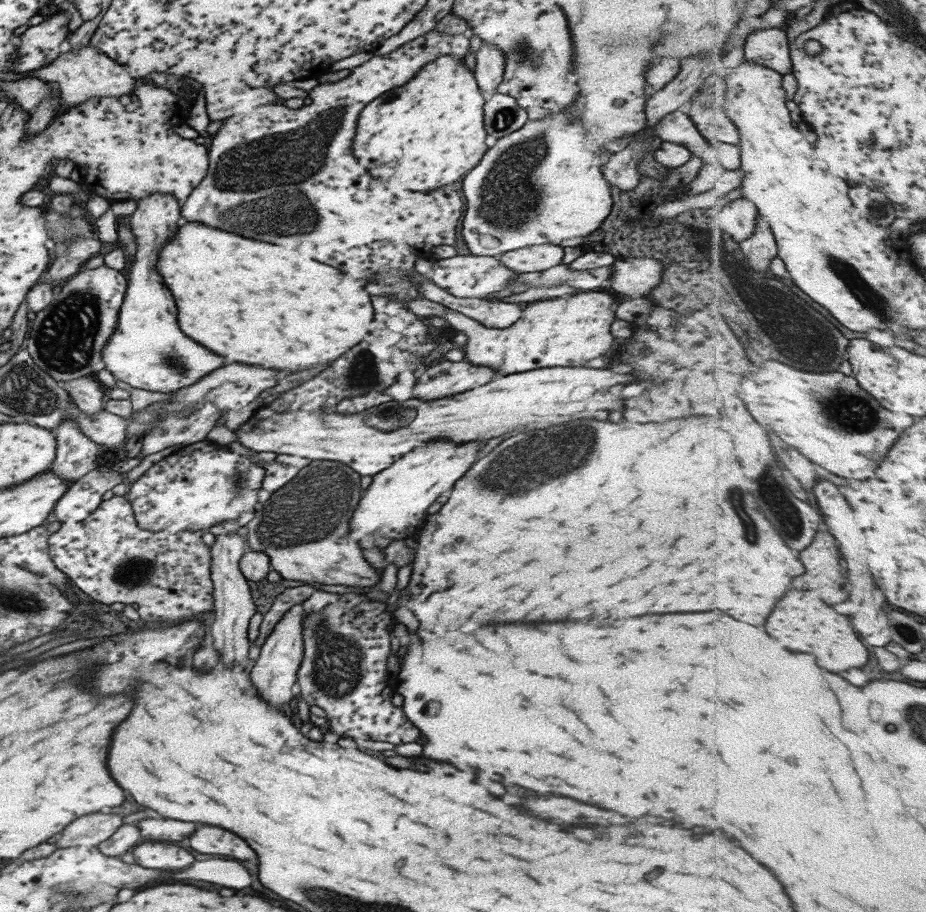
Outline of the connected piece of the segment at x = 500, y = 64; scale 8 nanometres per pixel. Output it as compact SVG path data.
M482 43L476 54L474 76L485 97L497 92L503 81L505 56L493 44Z

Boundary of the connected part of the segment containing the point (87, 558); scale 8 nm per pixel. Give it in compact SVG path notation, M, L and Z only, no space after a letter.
M126 495L116 496L100 503L100 506L82 522L63 522L57 532L49 536L50 556L58 570L74 582L88 596L102 604L137 604L142 620L164 622L172 625L202 618L214 608L213 582L211 579L211 552L202 541L202 533L172 529L158 532L142 530L136 522L133 508Z

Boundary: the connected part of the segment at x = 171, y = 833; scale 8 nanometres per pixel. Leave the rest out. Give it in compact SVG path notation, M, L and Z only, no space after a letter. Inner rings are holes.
M146 818L138 822L142 840L184 840L188 838L198 826L194 822L180 822L180 820L168 820L168 818Z

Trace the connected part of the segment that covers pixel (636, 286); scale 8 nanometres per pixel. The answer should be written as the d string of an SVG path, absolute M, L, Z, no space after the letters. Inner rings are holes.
M617 258L612 264L611 286L617 296L648 297L662 280L663 264L656 258Z

